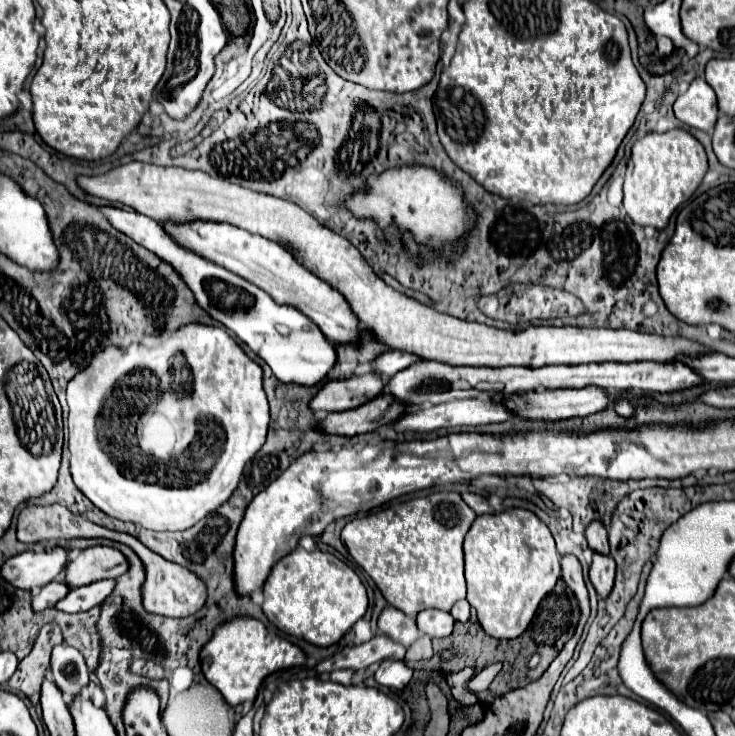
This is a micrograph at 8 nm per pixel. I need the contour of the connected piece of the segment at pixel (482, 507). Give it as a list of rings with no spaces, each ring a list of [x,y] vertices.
[[[462,492],[462,500],[476,512],[476,514],[488,514],[488,512],[494,512],[486,498],[484,496],[478,496],[478,494],[472,494],[472,492]]]

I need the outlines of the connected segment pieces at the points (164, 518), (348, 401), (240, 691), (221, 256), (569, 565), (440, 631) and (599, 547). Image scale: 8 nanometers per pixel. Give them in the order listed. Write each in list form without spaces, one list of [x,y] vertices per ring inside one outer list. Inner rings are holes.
[[[200,322],[182,324],[166,340],[160,340],[154,346],[144,346],[144,344],[130,344],[128,348],[104,346],[100,352],[92,356],[90,364],[68,382],[68,406],[70,406],[70,414],[68,414],[70,472],[72,472],[76,488],[104,514],[118,518],[122,522],[132,522],[146,530],[156,530],[156,532],[188,530],[206,514],[210,514],[210,510],[218,510],[218,506],[222,506],[222,502],[230,498],[230,494],[234,492],[234,486],[238,486],[246,462],[266,442],[266,432],[270,422],[268,402],[262,390],[262,368],[252,358],[248,358],[248,354],[228,334],[228,330],[220,326],[200,324]]]
[[[358,374],[344,380],[328,380],[310,400],[312,412],[342,412],[356,408],[382,392],[382,378],[378,374]]]
[[[236,618],[234,622],[226,622],[226,626],[218,626],[214,638],[202,648],[200,662],[206,680],[220,690],[230,706],[238,706],[256,700],[258,688],[266,676],[278,670],[302,666],[306,654],[296,644],[268,632],[262,622],[254,618]]]
[[[166,222],[164,230],[174,234],[174,238],[182,242],[182,246],[186,246],[188,250],[202,254],[202,258],[266,290],[266,294],[270,294],[274,302],[300,310],[306,318],[310,318],[322,330],[322,334],[330,342],[336,342],[336,344],[356,342],[358,322],[354,322],[354,314],[346,310],[346,300],[342,298],[342,294],[336,294],[330,286],[326,286],[326,282],[310,274],[276,242],[258,238],[256,234],[246,234],[246,230],[238,230],[236,226],[226,226],[218,222],[194,222],[190,226],[174,226]]]
[[[572,554],[562,556],[562,578],[570,586],[570,590],[576,594],[576,598],[588,598],[588,590],[582,578],[582,566],[576,556]]]
[[[422,610],[418,614],[418,630],[430,638],[446,638],[452,634],[454,618],[442,610]]]
[[[594,520],[588,528],[586,528],[586,542],[588,542],[588,548],[592,552],[598,552],[598,554],[608,554],[608,538],[606,538],[606,528]]]

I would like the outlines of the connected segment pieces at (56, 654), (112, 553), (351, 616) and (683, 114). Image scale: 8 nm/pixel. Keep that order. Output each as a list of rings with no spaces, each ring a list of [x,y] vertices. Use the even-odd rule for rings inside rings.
[[[68,644],[54,646],[50,656],[50,668],[52,668],[54,682],[62,690],[66,702],[70,702],[74,694],[80,694],[82,688],[90,682],[86,662],[74,646]]]
[[[94,546],[86,548],[78,554],[78,558],[70,560],[64,568],[64,584],[68,588],[86,586],[106,578],[118,578],[128,570],[126,558],[110,546]]]
[[[298,546],[292,554],[276,562],[264,582],[262,610],[282,632],[304,638],[314,646],[336,644],[368,608],[366,588],[358,574],[330,552],[306,552]]]
[[[696,78],[690,88],[678,96],[674,104],[674,114],[680,122],[692,128],[712,132],[718,120],[718,104],[710,84],[706,84],[704,78]]]

